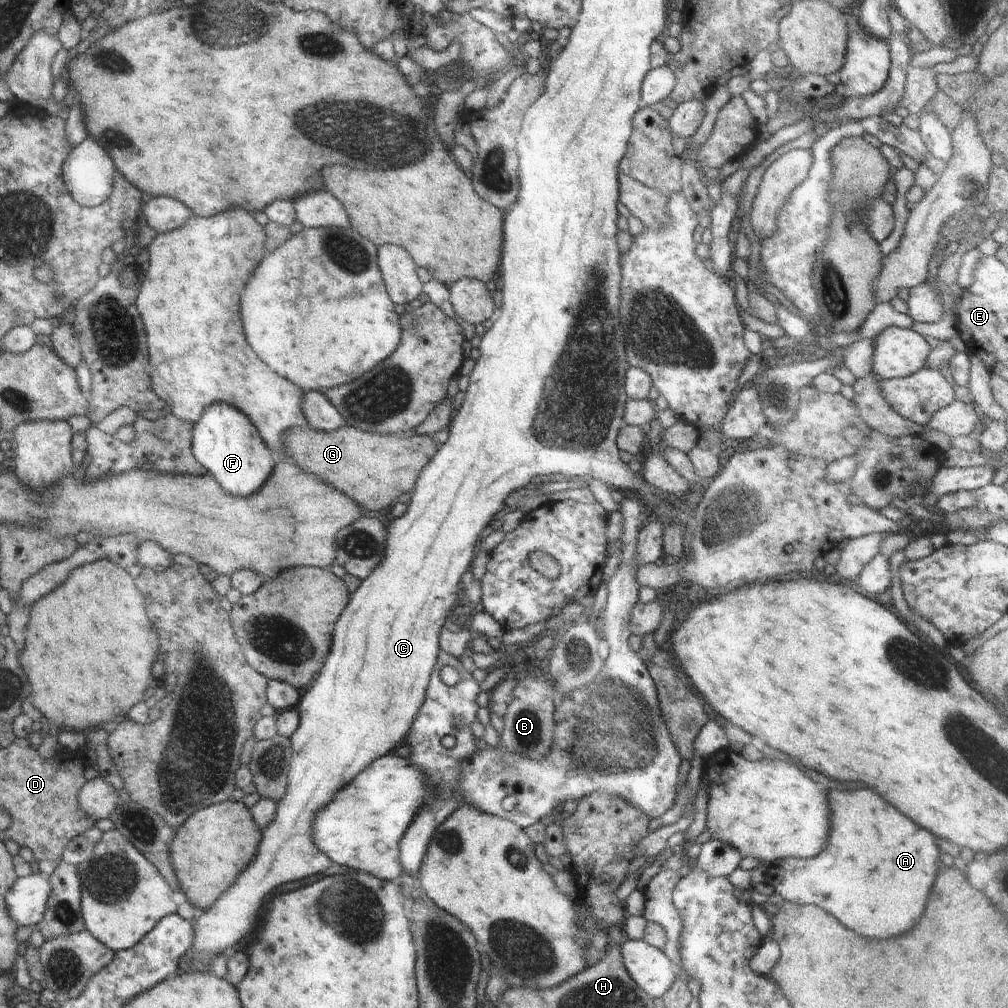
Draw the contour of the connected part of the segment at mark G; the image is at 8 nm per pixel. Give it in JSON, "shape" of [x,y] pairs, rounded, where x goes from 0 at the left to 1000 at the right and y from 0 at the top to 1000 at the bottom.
{"shape":[[[308,423],[288,427],[288,431],[284,431],[284,442],[288,452],[294,450],[294,460],[300,466],[310,466],[319,476],[327,478],[331,484],[351,494],[365,508],[385,504],[401,488],[409,486],[411,478],[415,476],[415,470],[433,448],[433,440],[425,433],[417,433],[417,431],[379,433],[379,431],[363,431],[359,427],[351,427],[343,423],[327,431],[315,429]]]}

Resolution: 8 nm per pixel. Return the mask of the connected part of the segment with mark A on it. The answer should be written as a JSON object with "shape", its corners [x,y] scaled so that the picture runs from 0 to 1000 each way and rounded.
{"shape":[[[849,782],[839,786],[823,786],[825,821],[819,841],[804,851],[780,851],[763,857],[758,865],[757,875],[764,877],[777,893],[788,897],[810,897],[831,911],[839,921],[869,933],[879,933],[901,925],[917,907],[917,897],[927,879],[929,865],[933,861],[933,845],[927,829],[907,817],[903,812],[887,804],[871,788],[861,782]]]}

